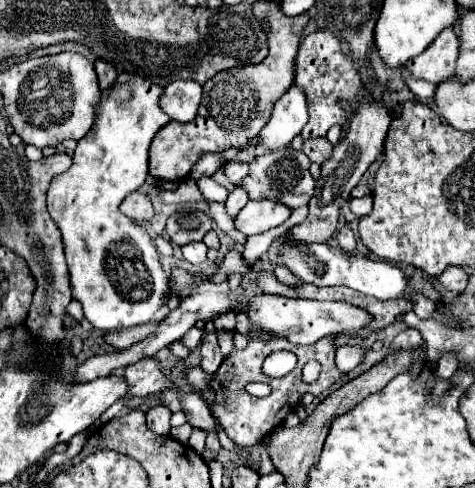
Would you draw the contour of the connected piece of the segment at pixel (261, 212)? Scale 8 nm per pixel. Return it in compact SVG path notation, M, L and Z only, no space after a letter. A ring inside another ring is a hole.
M258 199L246 203L246 207L236 215L234 225L244 235L256 235L282 225L290 215L292 209L288 205L268 201L268 199Z

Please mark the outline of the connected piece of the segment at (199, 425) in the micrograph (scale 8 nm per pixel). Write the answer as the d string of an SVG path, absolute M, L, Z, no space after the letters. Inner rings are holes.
M180 393L180 405L182 411L188 419L188 423L196 429L202 429L206 433L216 431L214 427L214 417L210 413L210 409L206 407L206 403L200 399L200 395L196 393Z

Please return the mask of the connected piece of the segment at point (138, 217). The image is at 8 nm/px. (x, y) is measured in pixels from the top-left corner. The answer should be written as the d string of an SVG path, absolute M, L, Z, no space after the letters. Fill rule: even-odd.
M130 193L122 205L120 205L120 211L132 219L134 223L148 223L152 221L154 217L154 209L152 209L152 203L150 203L150 197L146 193Z

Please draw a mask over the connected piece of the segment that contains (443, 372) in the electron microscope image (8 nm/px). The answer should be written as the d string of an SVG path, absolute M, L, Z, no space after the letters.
M444 355L442 361L438 363L436 375L438 375L440 379L450 379L450 377L456 373L456 369L458 369L456 363L458 363L458 359L454 359L454 355Z

